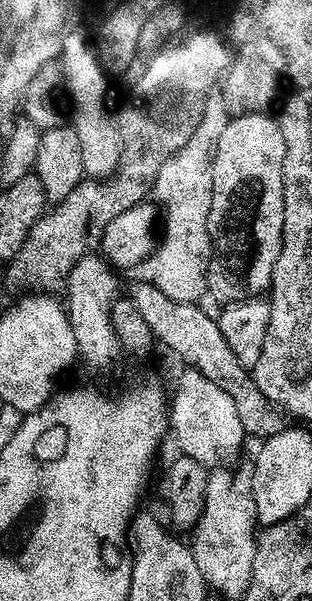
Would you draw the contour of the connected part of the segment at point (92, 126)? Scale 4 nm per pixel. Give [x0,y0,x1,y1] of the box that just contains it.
[58,33,120,181]

